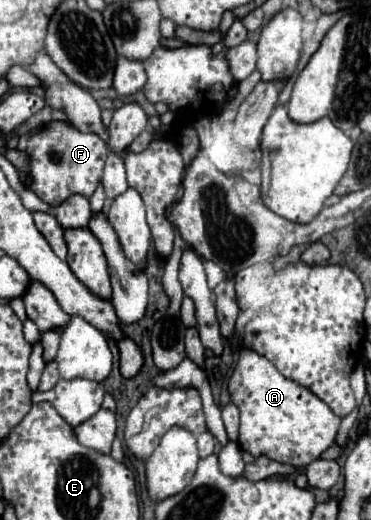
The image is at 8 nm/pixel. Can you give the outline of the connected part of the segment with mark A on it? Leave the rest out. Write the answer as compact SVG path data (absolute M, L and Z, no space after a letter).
M234 281L218 283L214 295L222 337L230 341L230 347L234 347L234 351L240 351L238 365L228 381L230 401L240 409L240 447L252 457L266 455L274 461L290 463L296 467L310 465L334 443L340 427L340 417L336 417L330 407L310 389L292 379L286 379L266 357L258 355L242 343L242 337L236 331L240 307Z

